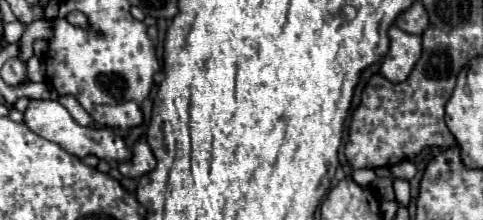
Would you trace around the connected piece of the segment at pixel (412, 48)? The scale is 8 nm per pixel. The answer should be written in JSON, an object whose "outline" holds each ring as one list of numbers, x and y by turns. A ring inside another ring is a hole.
{"outline":[[396,25,388,29,388,37,390,49,380,63,380,73,392,83,402,83,410,75,416,61,420,59,422,39,418,35,400,31]]}

